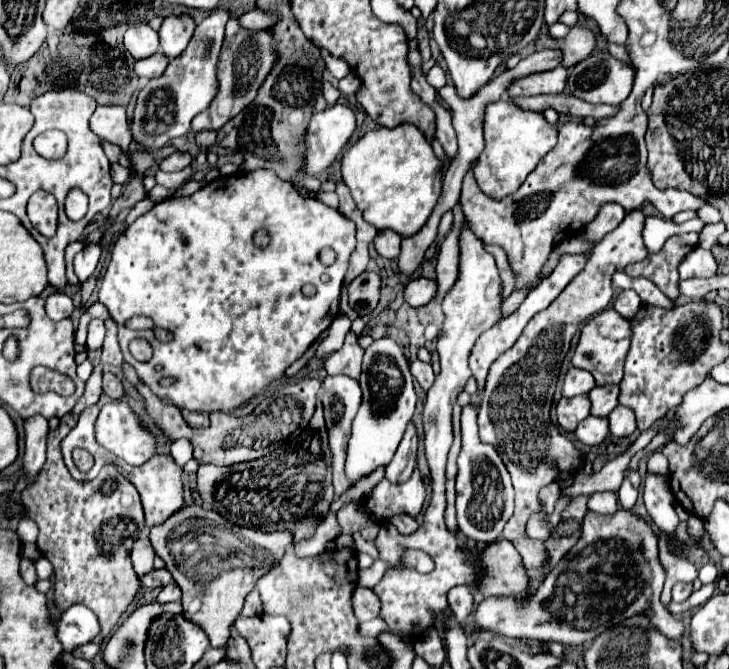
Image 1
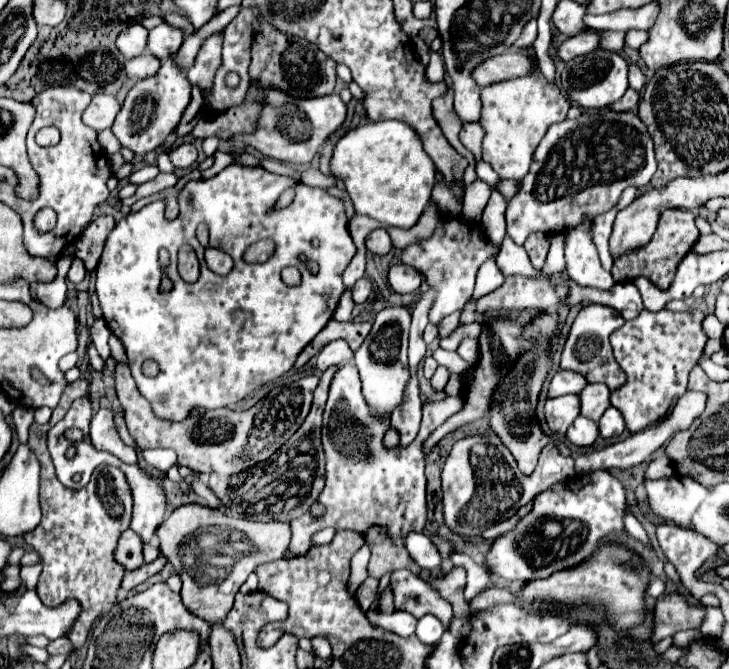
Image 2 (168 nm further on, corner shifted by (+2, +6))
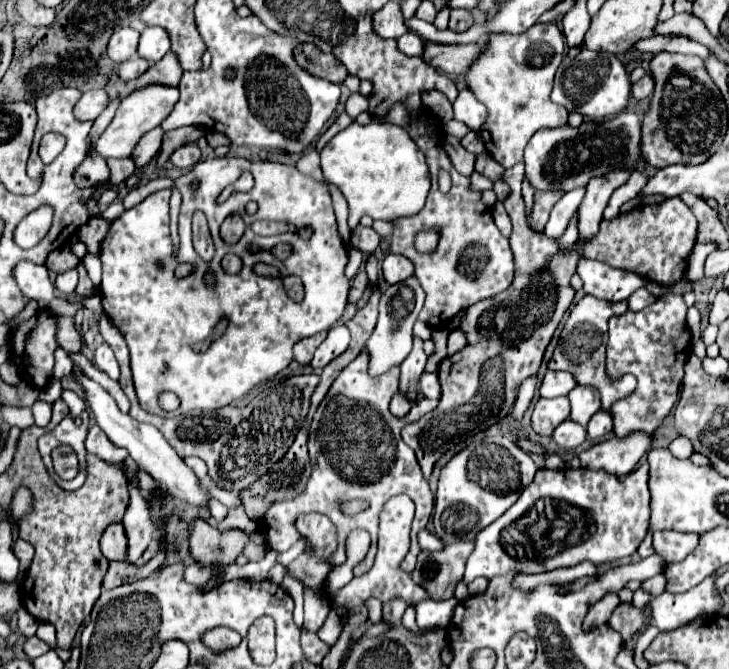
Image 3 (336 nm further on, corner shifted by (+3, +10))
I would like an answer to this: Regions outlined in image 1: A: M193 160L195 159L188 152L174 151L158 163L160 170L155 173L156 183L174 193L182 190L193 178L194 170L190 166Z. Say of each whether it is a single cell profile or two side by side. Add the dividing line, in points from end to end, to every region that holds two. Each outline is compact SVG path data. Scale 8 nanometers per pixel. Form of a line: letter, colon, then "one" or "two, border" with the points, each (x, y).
A: two, border (189, 166), (176, 172), (159, 170)

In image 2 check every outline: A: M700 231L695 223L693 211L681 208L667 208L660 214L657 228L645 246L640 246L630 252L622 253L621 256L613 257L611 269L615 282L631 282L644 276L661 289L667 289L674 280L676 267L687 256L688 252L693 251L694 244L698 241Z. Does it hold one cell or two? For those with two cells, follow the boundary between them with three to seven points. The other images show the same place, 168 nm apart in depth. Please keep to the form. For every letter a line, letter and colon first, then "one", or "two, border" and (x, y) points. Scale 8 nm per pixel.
A: one

